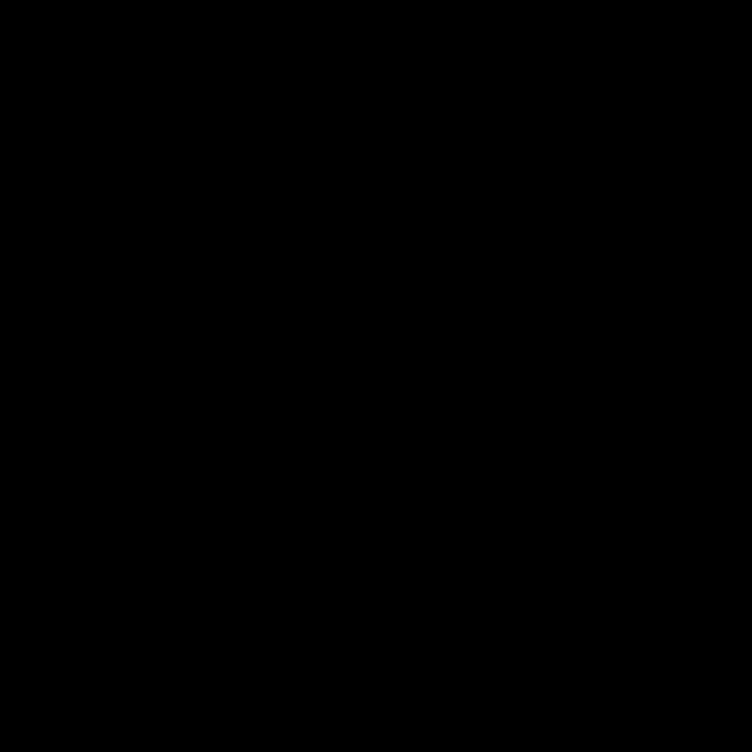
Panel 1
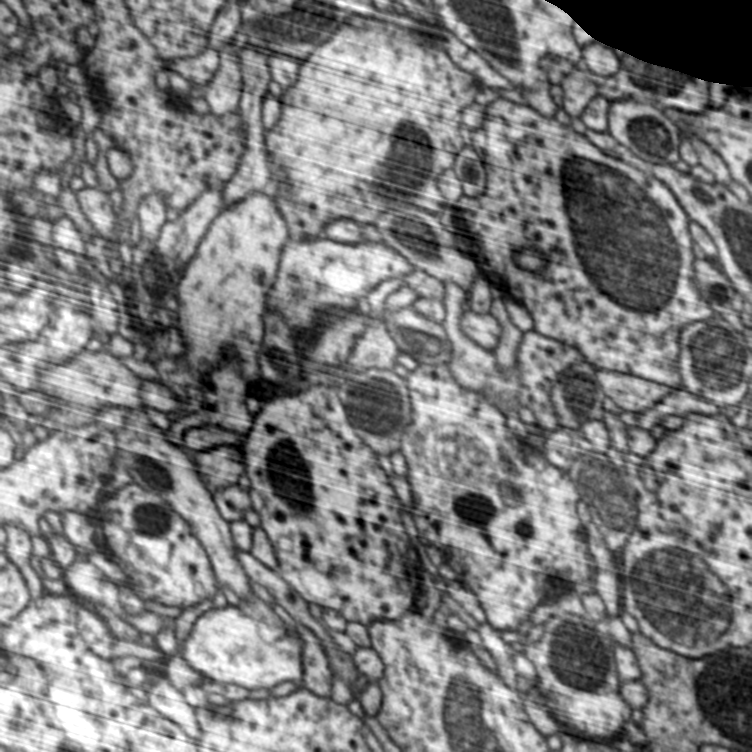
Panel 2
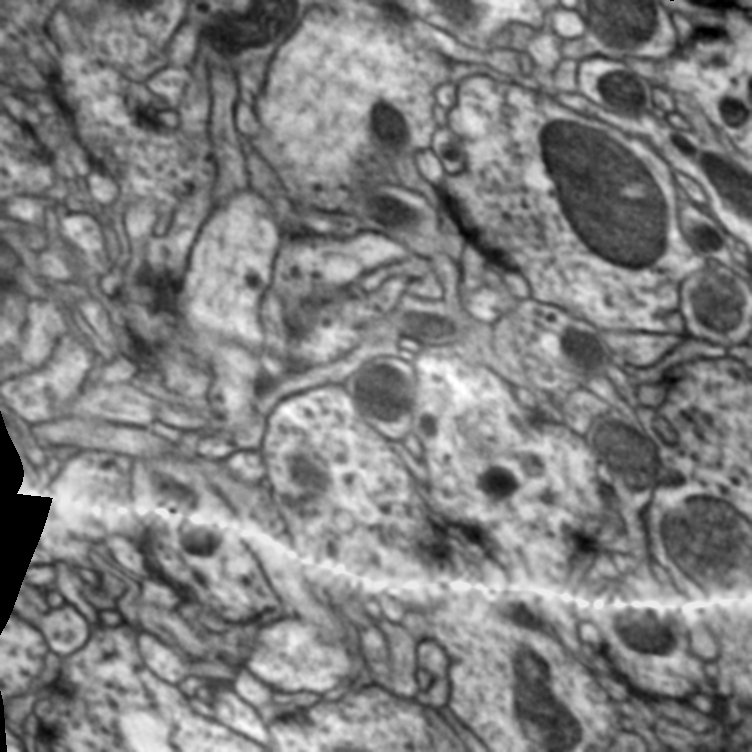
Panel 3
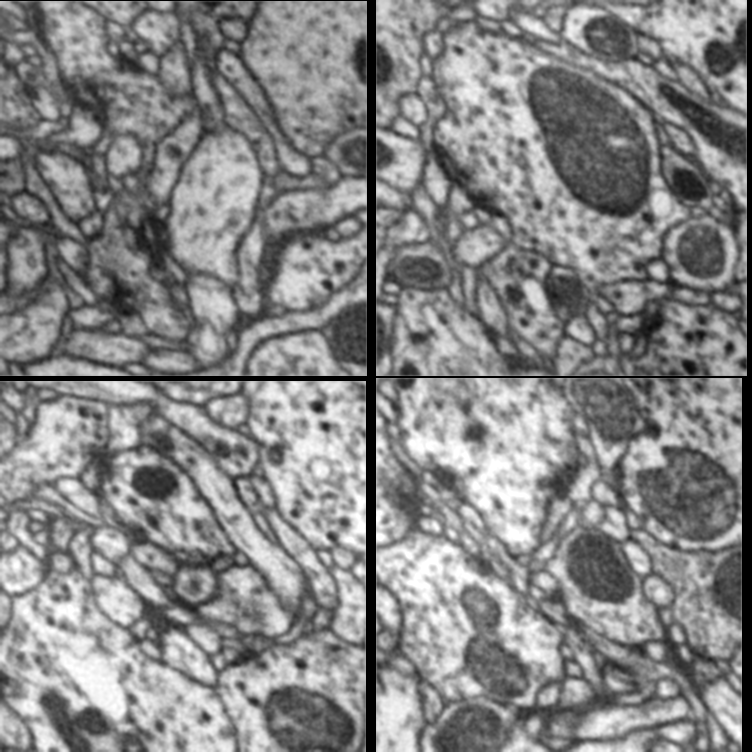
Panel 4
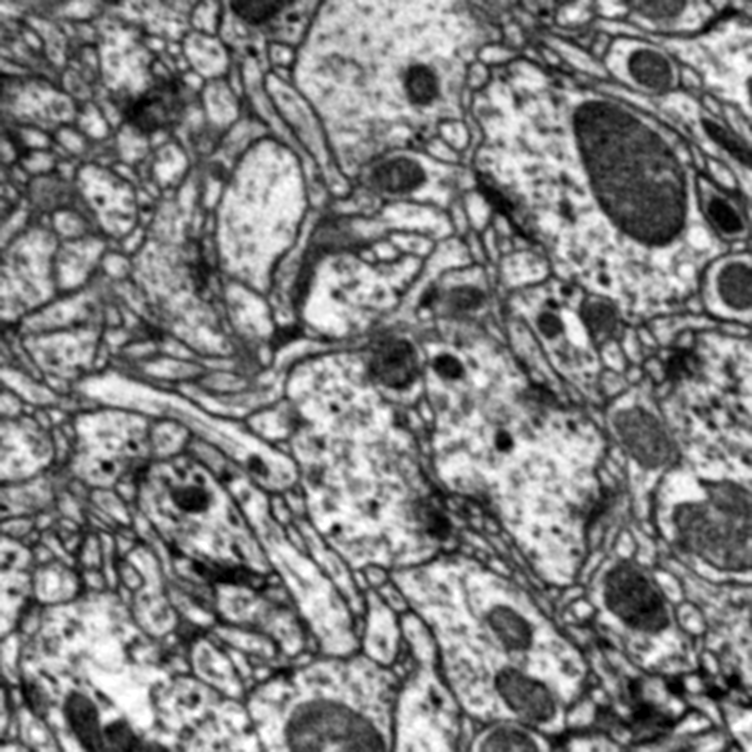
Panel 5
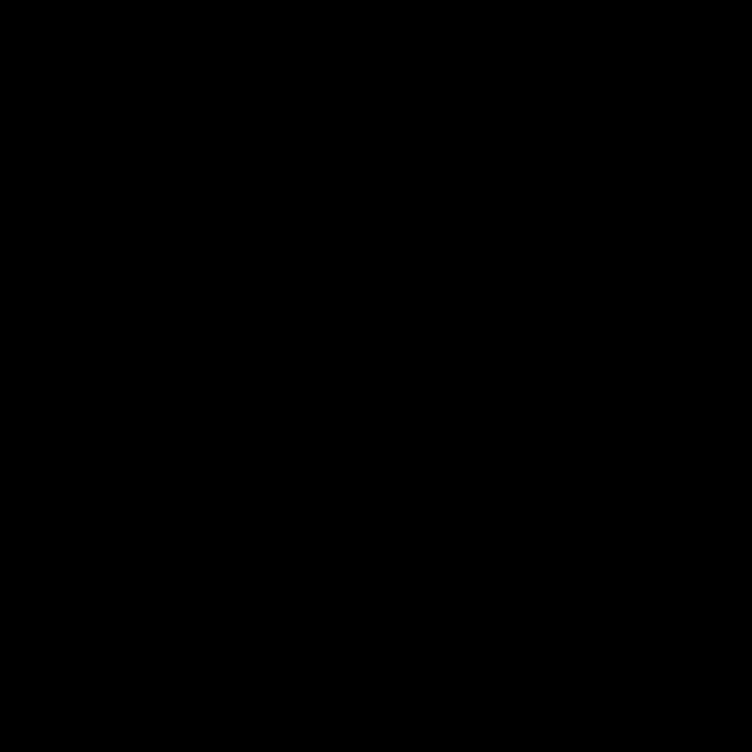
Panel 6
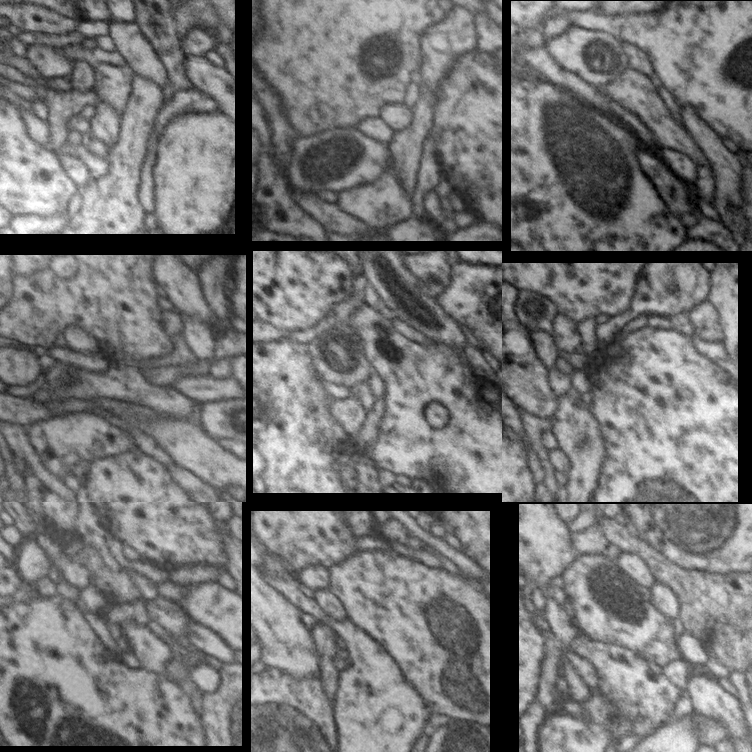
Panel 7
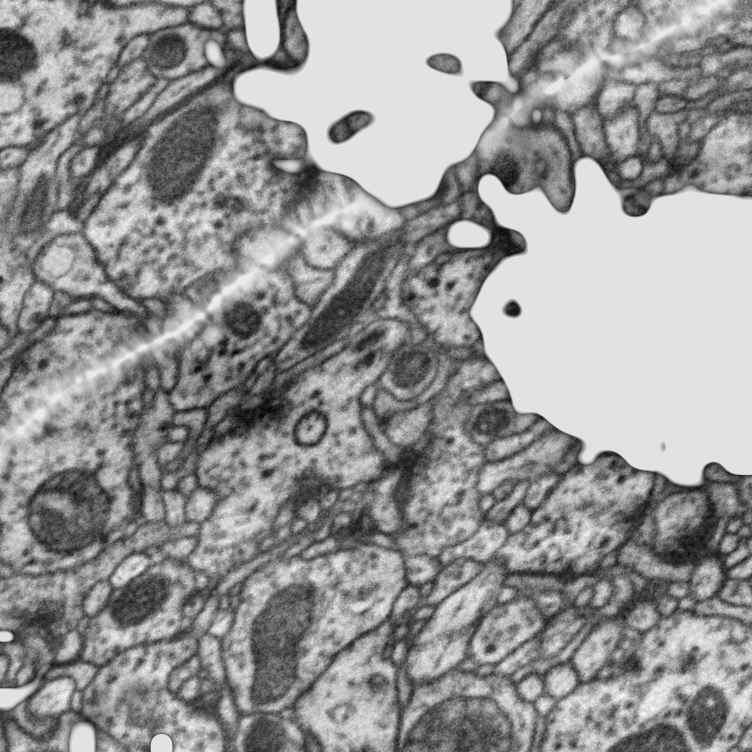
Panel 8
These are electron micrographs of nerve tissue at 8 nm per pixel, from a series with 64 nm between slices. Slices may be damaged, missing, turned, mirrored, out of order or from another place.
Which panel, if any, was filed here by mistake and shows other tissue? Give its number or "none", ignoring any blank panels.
none

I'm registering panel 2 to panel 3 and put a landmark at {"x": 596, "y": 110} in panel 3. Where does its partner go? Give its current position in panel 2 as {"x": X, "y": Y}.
{"x": 620, "y": 152}

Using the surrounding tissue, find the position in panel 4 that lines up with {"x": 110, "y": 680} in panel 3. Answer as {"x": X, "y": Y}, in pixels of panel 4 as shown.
{"x": 63, "y": 621}

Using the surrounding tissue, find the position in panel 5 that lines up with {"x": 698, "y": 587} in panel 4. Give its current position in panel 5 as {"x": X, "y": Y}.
{"x": 731, "y": 619}

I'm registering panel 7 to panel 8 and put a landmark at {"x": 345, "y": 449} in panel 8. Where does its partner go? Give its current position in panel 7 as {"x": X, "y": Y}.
{"x": 400, "y": 436}

